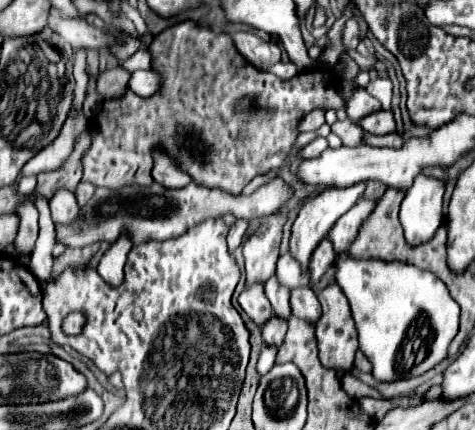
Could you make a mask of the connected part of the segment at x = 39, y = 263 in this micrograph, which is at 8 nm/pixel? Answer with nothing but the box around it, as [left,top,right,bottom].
[29,198,55,282]

